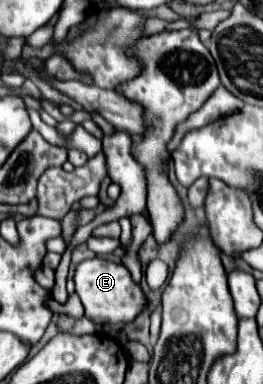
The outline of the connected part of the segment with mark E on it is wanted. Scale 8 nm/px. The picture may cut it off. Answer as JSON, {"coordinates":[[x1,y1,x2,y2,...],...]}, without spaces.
{"coordinates":[[102,258,84,260,78,264,76,274,76,294,82,300,84,314,94,324,130,324,138,314,142,314,148,306,148,298,140,284,136,284,128,272,128,268,120,262,110,262]]}

